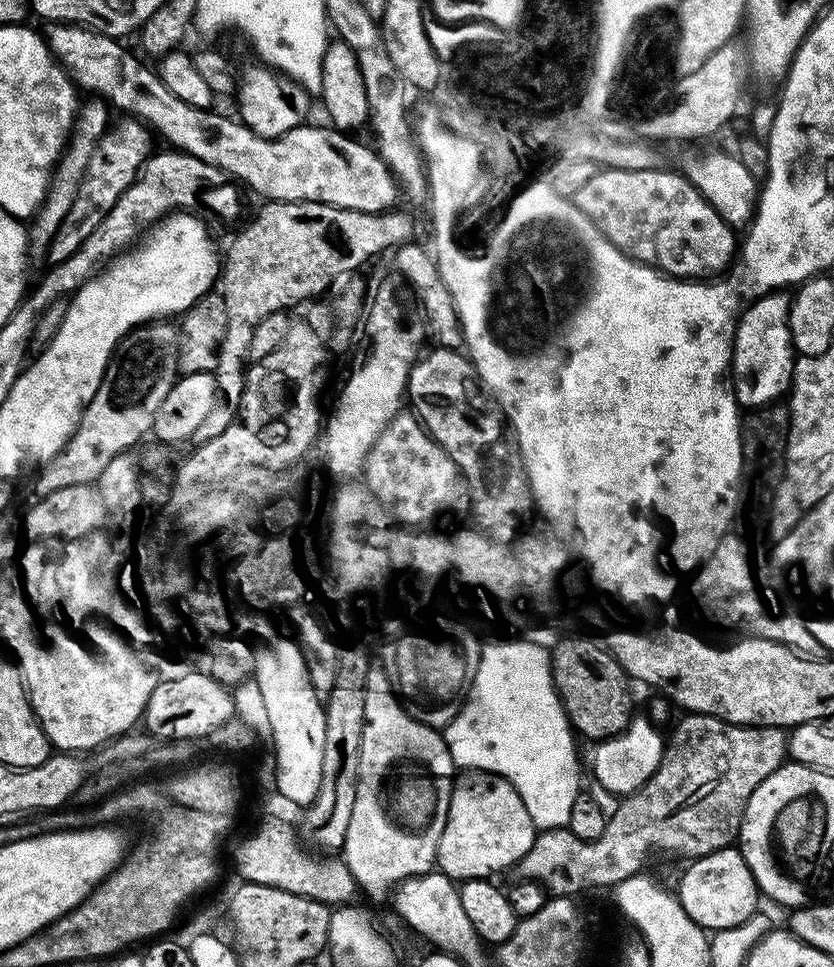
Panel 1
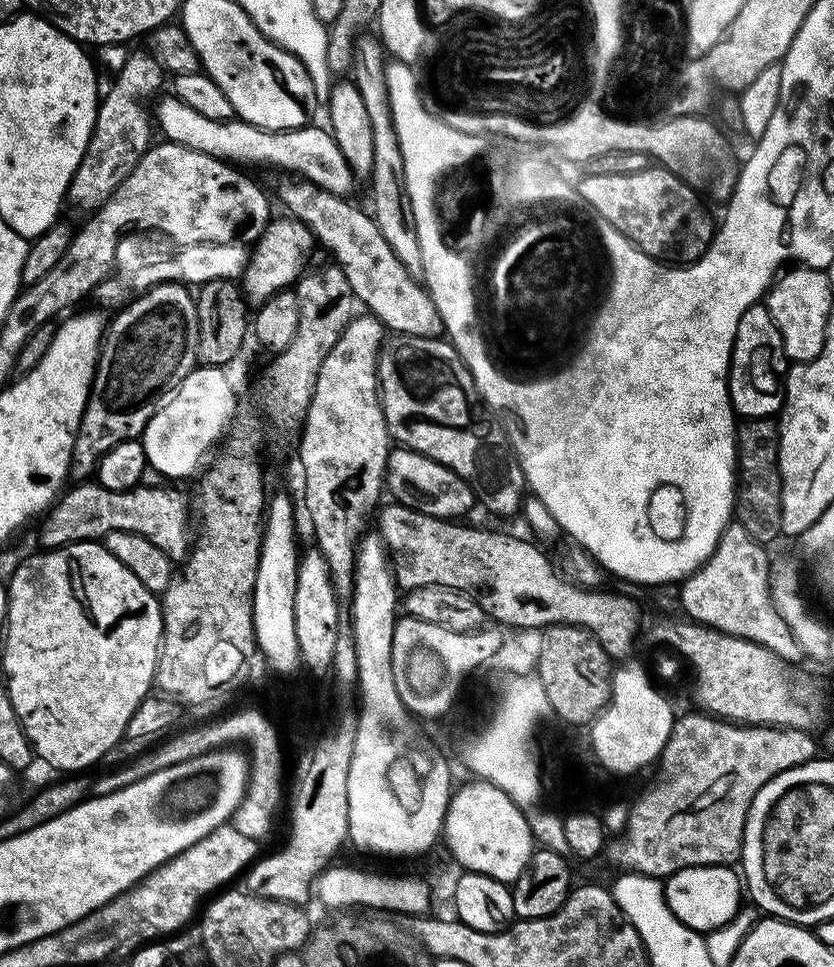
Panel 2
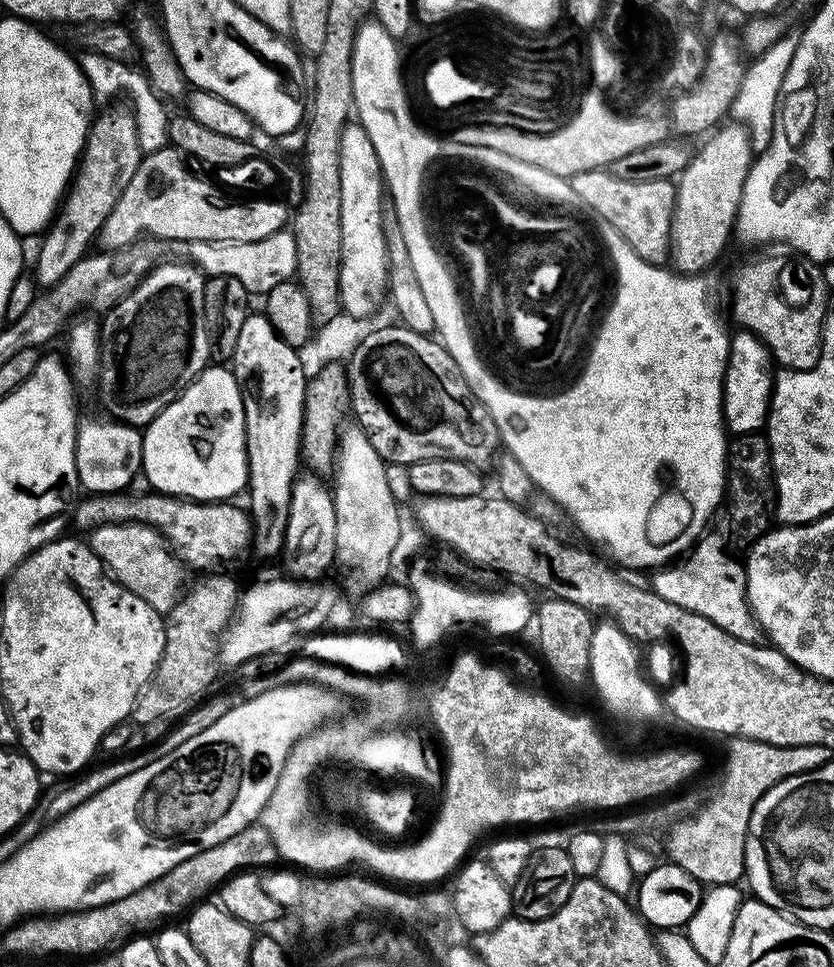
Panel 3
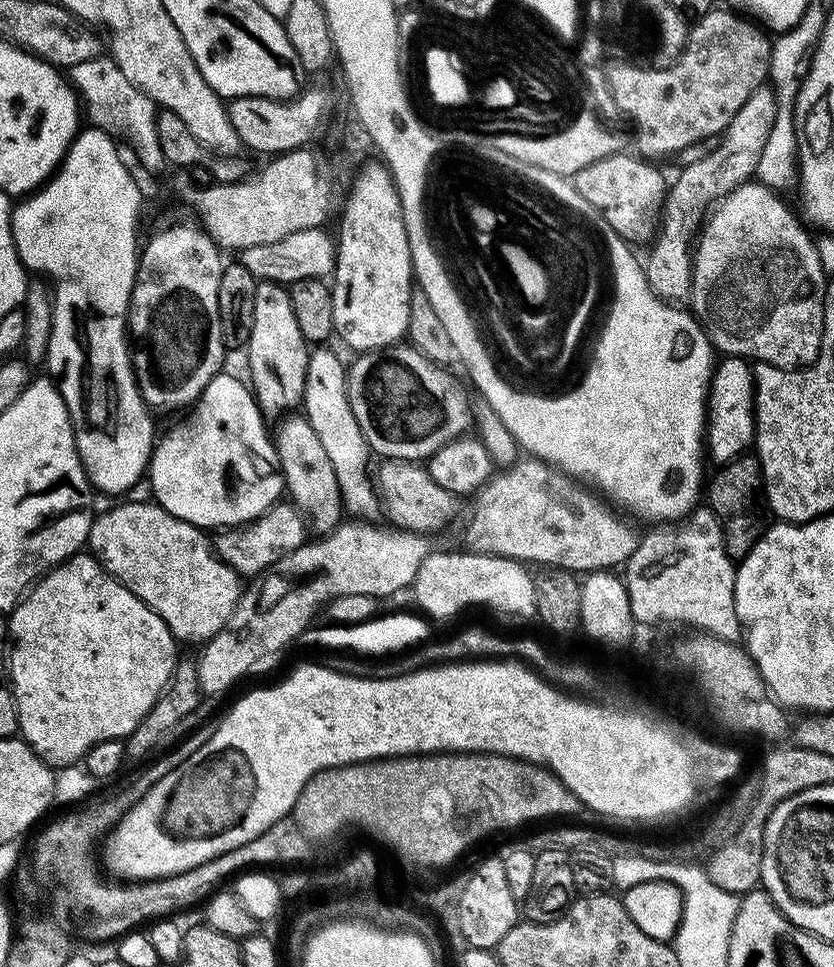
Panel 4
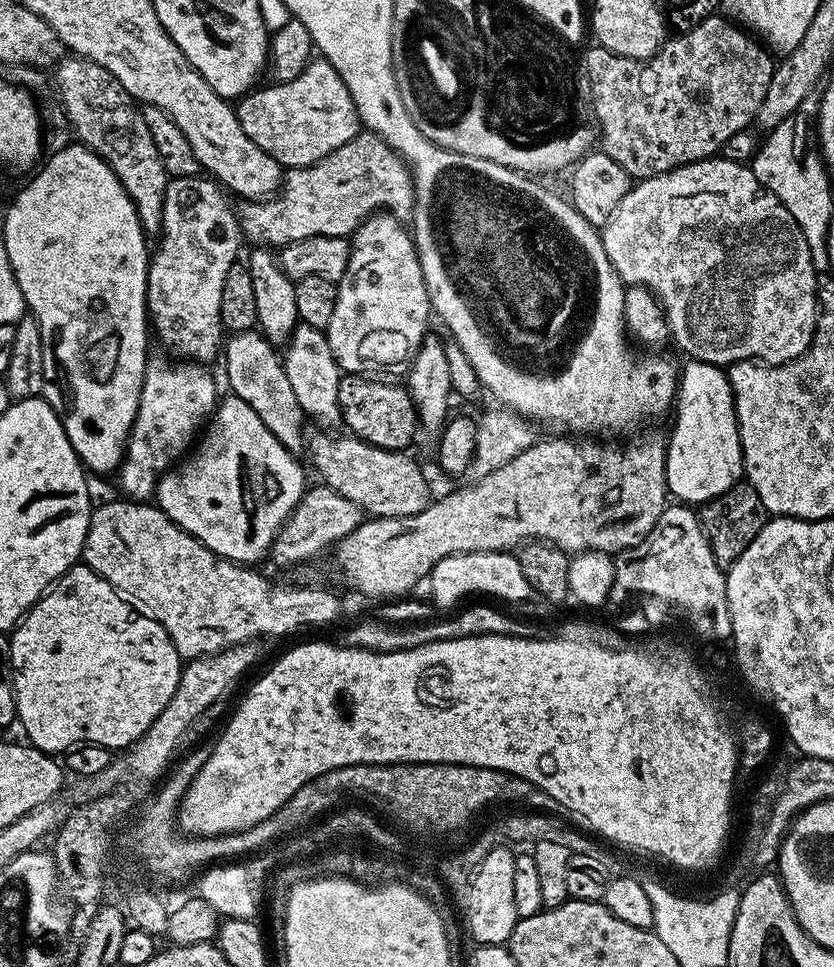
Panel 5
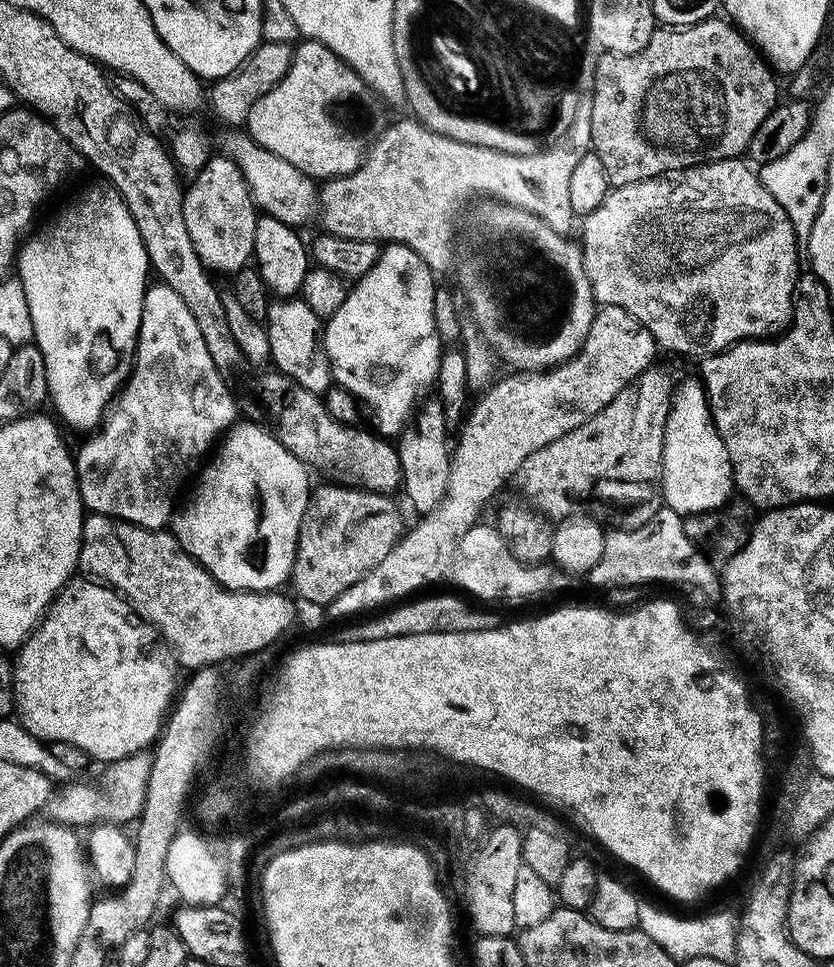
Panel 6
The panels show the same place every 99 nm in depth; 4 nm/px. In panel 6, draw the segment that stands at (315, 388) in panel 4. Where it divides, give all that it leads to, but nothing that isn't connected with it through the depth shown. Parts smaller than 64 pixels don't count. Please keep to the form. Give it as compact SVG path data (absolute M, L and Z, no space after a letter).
M280 298L273 301L266 313L266 329L271 361L283 375L307 389L313 389L316 384L331 383L331 368L323 345L322 320L303 299Z

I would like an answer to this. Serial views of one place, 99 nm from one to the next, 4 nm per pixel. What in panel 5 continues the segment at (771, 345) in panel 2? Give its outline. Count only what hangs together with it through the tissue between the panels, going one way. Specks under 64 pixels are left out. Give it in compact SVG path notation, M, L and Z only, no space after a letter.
M689 359L687 363L688 365L682 368L678 376L678 387L674 401L676 425L672 428L672 437L667 437L666 440L664 469L666 470L666 478L668 479L668 491L673 497L675 495L677 496L675 498L677 501L689 506L703 506L716 496L720 496L726 490L730 490L735 484L741 483L742 477L744 476L744 455L742 454L742 446L740 445L740 431L738 430L738 422L736 421L736 403L734 402L734 394L732 393L732 383L728 381L727 371L721 365L707 364L701 360Z

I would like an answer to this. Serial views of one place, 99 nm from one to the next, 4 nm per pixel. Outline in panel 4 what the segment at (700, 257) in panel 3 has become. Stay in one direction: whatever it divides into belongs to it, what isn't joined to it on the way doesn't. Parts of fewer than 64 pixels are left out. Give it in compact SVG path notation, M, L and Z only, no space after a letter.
M767 83L760 84L731 119L727 130L721 133L718 148L707 158L683 167L673 186L671 183L662 202L662 235L655 240L647 260L644 260L647 284L665 303L680 304L682 300L689 299L692 291L693 240L698 225L710 205L755 177L763 147L770 138L771 127L777 117L777 106L775 89Z

